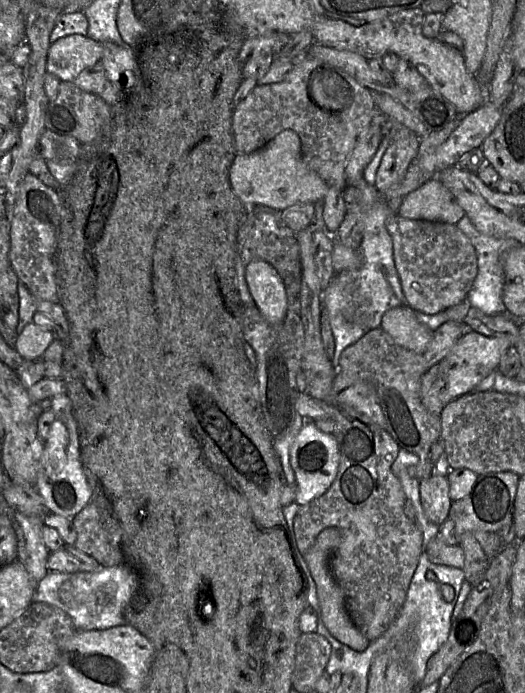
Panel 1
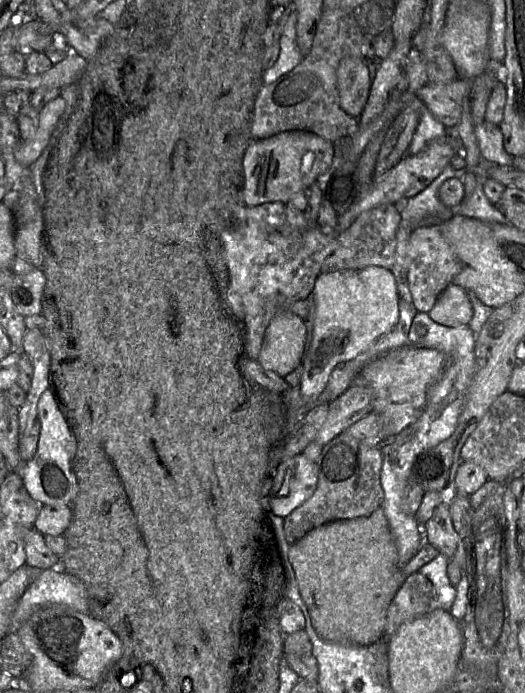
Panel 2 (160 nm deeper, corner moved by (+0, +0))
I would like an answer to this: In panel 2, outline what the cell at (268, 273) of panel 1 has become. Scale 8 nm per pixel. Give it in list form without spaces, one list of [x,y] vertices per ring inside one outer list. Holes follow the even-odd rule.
[[[289,309],[280,310],[271,319],[256,361],[285,379],[305,356],[305,322]]]

